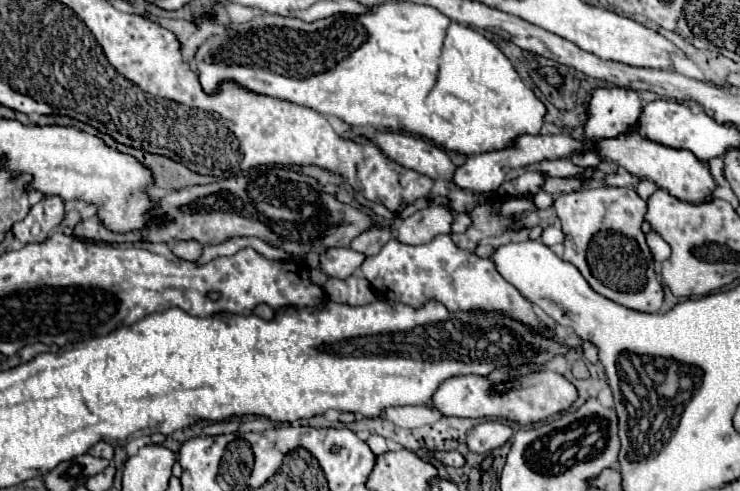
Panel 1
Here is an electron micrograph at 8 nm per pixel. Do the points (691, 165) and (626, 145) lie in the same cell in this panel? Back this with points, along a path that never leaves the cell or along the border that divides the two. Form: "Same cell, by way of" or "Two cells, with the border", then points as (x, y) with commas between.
Same cell, by way of (656, 165)

